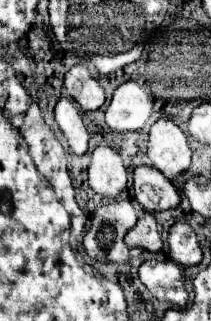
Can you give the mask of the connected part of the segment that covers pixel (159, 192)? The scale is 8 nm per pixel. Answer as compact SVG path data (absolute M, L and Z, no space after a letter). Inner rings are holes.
M138 166L134 170L134 198L148 212L170 210L180 204L178 188L154 166Z

